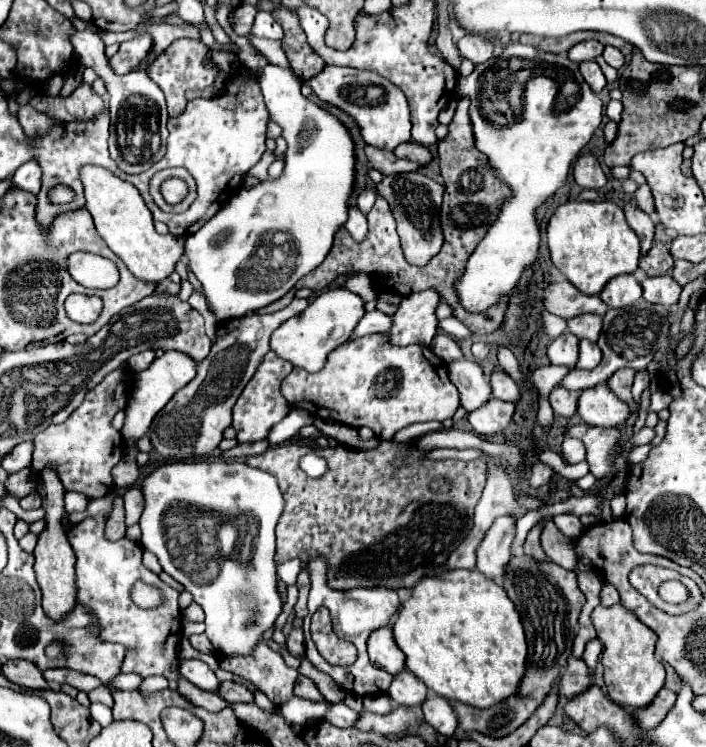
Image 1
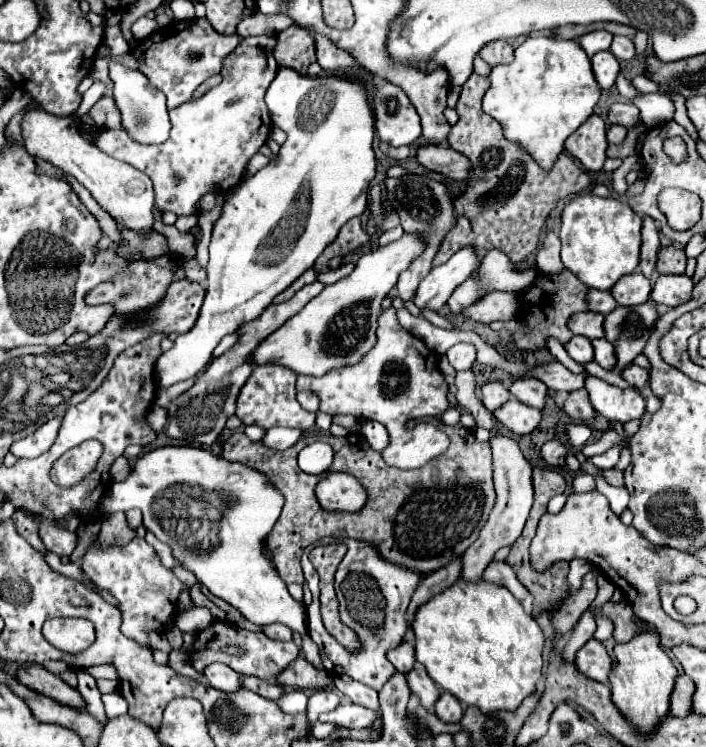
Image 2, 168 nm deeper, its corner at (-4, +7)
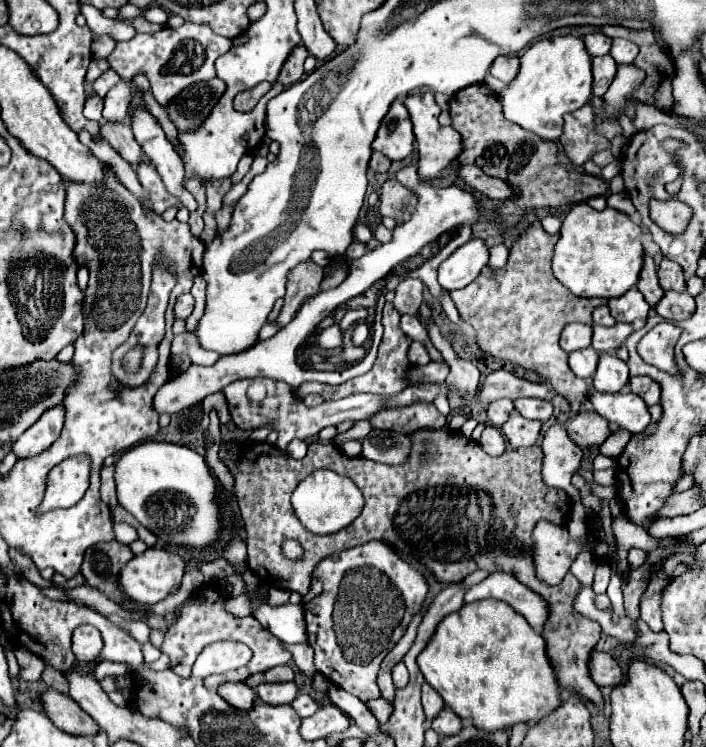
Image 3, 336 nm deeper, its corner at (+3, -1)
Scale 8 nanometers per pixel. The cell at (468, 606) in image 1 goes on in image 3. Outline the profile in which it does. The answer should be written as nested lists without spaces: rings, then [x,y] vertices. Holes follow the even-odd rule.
[[[473,601],[463,605],[457,613],[447,615],[439,623],[431,643],[417,657],[417,663],[425,681],[443,697],[445,705],[463,721],[469,721],[473,727],[483,731],[511,729],[517,723],[535,723],[561,705],[561,687],[547,657],[545,639],[503,601]]]

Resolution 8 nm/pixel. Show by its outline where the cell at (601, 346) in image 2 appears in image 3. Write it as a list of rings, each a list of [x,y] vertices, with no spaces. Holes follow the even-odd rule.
[[[599,353],[599,365],[593,375],[593,387],[601,393],[617,393],[629,383],[629,367],[617,355]]]

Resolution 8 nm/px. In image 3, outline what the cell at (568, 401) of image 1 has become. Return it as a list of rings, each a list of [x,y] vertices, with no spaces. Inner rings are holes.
[[[585,409],[583,413],[571,417],[571,421],[567,423],[567,433],[577,445],[591,447],[601,445],[611,435],[611,429],[601,415],[595,415],[595,411]]]

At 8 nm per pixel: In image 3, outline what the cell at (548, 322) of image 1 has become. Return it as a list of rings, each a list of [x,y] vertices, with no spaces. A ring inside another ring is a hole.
[[[591,389],[589,401],[601,417],[621,425],[629,433],[643,433],[651,425],[651,415],[645,401],[631,391],[599,393]]]

